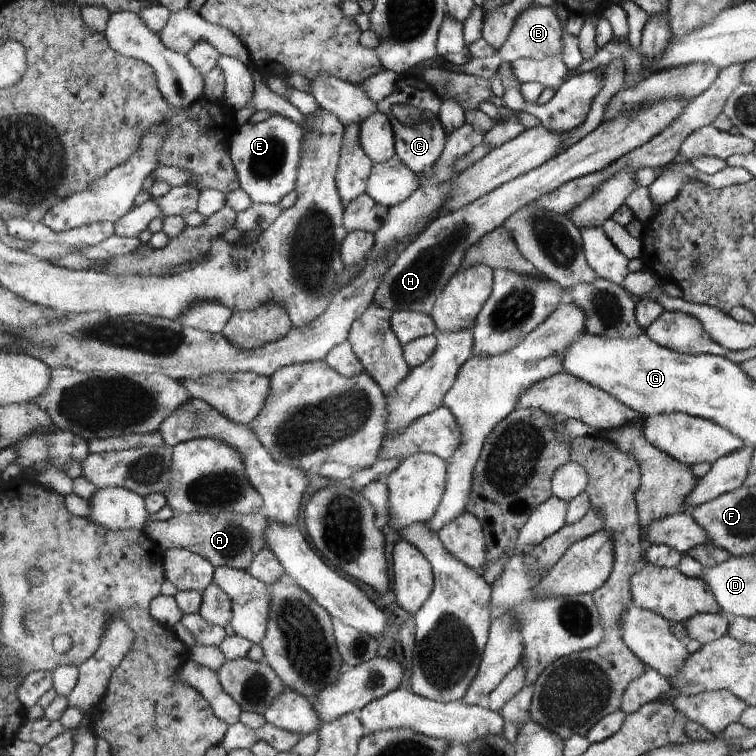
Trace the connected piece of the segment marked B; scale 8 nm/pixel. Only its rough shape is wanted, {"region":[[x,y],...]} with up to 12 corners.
{"region":[[533,6],[515,20],[498,55],[562,60],[555,8]]}

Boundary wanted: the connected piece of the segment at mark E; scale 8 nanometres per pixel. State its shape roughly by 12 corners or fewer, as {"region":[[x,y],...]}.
{"region":[[272,114],[229,149],[254,202],[297,188],[305,130]]}

